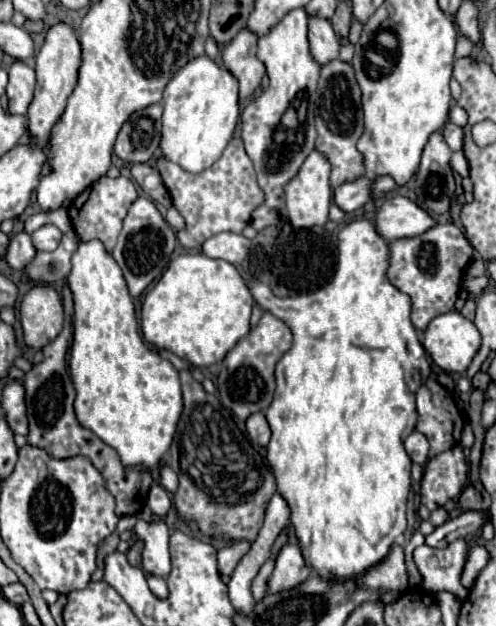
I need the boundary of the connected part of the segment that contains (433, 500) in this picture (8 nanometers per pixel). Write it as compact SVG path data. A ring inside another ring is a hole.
M455 445L449 451L439 453L425 465L421 481L421 503L435 511L449 499L455 499L467 483L467 461L463 447Z

